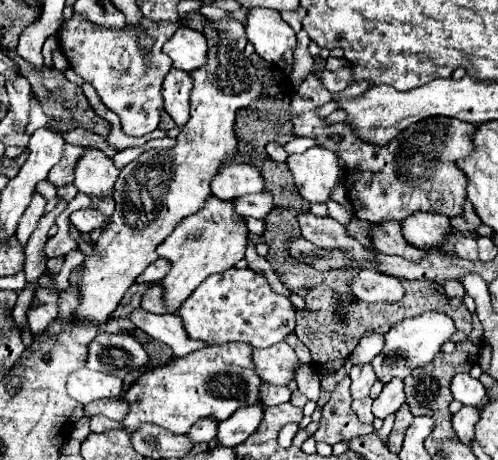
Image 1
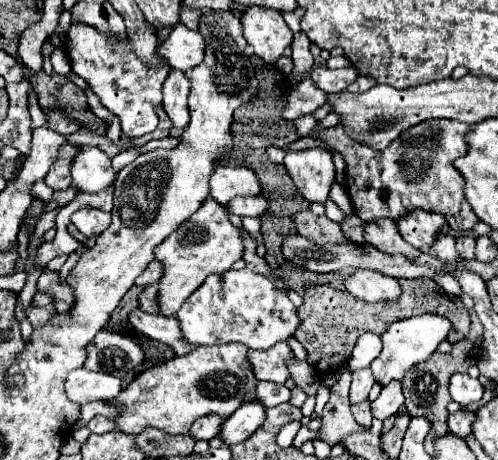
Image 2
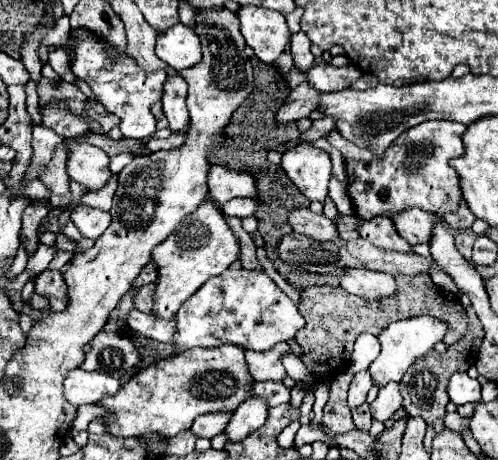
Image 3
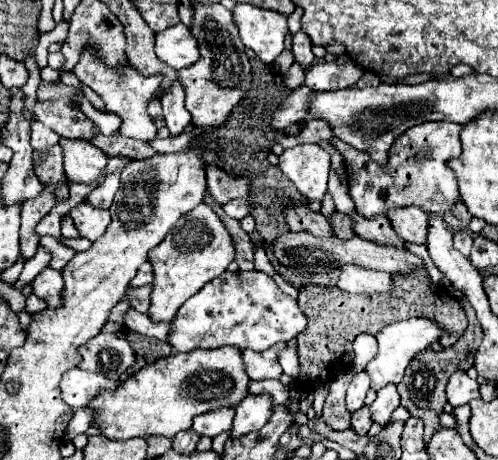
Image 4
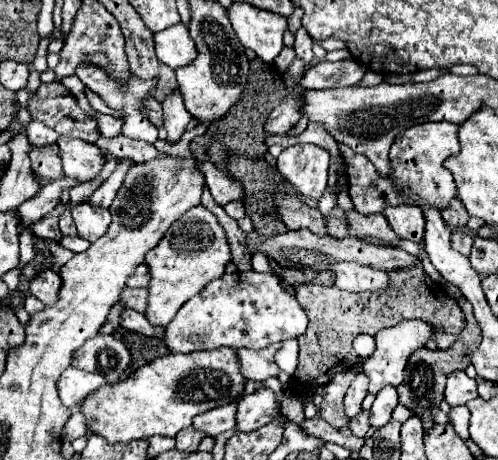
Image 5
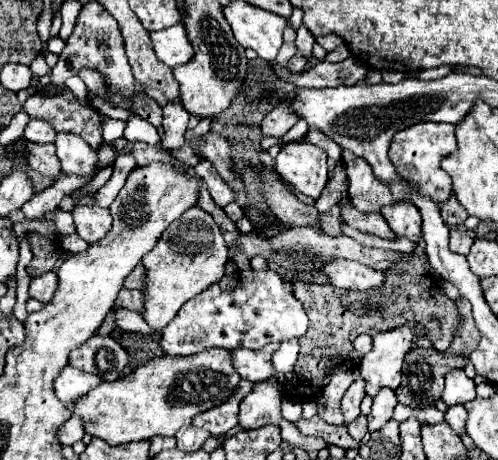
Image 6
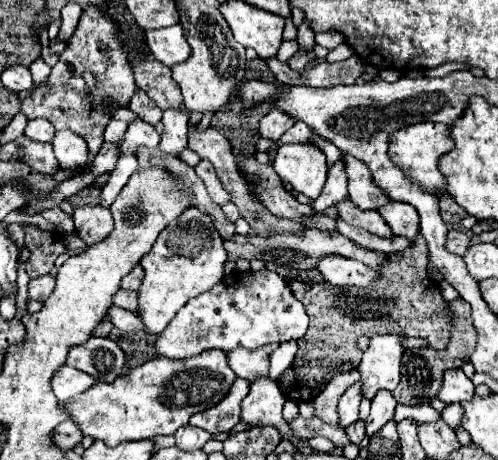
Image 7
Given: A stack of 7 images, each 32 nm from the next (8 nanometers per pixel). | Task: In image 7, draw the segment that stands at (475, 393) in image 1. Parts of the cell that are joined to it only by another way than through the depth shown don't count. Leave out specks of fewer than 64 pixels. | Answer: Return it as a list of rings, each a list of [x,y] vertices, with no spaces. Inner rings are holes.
[[[460,368],[444,372],[442,388],[438,392],[438,398],[442,402],[446,404],[462,402],[462,400],[470,400],[472,396],[474,396],[474,384],[470,382],[470,378],[466,378],[466,374]]]

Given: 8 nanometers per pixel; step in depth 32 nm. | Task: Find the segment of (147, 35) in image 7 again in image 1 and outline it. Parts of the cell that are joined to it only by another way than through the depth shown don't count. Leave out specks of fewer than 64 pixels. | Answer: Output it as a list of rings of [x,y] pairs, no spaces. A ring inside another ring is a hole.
[[[184,24],[172,34],[172,38],[162,46],[162,52],[172,60],[172,66],[178,70],[190,72],[192,68],[200,68],[206,60],[206,40],[202,32],[190,30]]]

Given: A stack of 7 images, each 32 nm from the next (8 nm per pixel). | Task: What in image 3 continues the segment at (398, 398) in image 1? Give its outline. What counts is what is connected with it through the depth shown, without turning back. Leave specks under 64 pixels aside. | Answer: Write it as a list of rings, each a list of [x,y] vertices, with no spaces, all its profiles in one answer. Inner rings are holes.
[[[386,384],[384,388],[378,390],[378,398],[370,404],[370,412],[374,420],[386,422],[400,406],[402,406],[402,400],[400,400],[398,384]]]

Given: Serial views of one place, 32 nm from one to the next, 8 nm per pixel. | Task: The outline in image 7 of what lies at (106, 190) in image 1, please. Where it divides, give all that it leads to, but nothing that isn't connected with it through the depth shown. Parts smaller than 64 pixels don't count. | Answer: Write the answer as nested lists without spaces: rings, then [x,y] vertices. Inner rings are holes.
[[[70,130],[54,132],[52,148],[54,148],[54,156],[56,156],[60,168],[64,168],[64,170],[76,170],[80,164],[84,164],[88,160],[88,148],[86,148],[84,140]]]

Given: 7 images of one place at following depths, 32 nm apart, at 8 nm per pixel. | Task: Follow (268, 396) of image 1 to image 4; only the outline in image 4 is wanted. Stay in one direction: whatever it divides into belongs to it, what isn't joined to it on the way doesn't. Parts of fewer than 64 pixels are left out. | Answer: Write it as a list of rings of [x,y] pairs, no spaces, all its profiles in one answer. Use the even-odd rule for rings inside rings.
[[[264,380],[264,382],[250,382],[248,384],[250,394],[272,394],[274,406],[281,405],[288,400],[288,388],[280,380]]]

